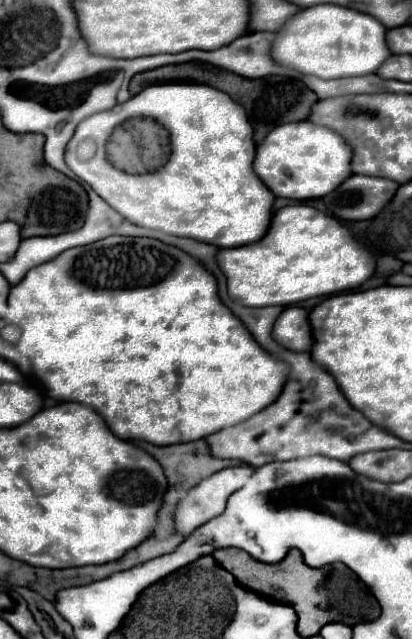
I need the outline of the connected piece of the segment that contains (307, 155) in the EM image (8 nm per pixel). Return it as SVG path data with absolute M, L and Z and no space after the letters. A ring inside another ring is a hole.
M311 121L285 123L275 127L257 147L253 169L277 197L297 201L319 199L335 191L345 179L353 175L353 149L345 141L347 139L343 139L337 131Z

